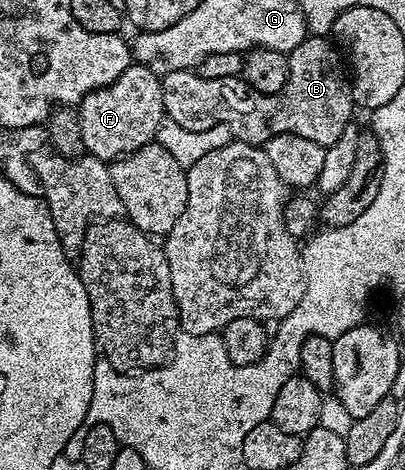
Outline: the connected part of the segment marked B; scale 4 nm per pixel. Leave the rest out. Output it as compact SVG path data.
M309 34L308 38L302 41L302 45L287 52L287 57L290 65L290 77L286 77L286 85L282 90L273 95L258 93L240 77L207 79L197 75L195 70L166 73L160 81L165 116L175 124L192 131L210 129L211 126L219 123L228 125L233 140L241 143L263 145L275 135L297 135L306 137L306 141L314 141L320 147L332 147L334 141L338 141L338 137L342 137L342 129L346 129L353 122L352 83L346 74L341 52L331 38Z

